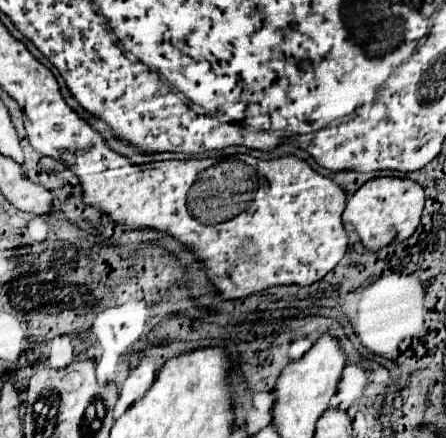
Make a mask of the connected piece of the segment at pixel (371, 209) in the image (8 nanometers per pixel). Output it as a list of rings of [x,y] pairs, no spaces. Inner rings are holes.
[[[380,176],[380,178],[372,178],[366,184],[362,184],[348,198],[342,220],[352,222],[362,244],[370,250],[376,250],[380,246],[410,238],[420,224],[422,208],[424,208],[424,188],[418,182],[410,178]]]

